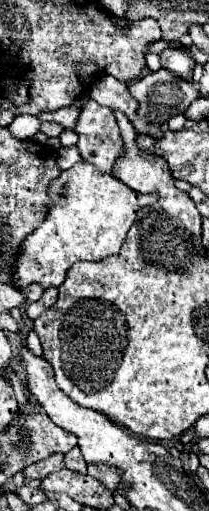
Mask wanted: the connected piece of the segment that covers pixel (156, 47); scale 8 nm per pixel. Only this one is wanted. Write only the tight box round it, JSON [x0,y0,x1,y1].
[147,40,182,52]

